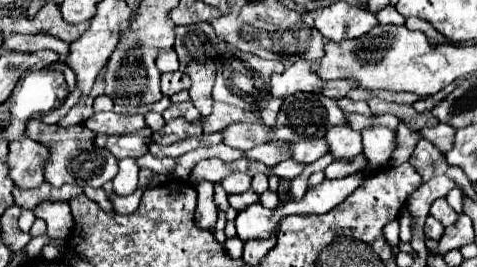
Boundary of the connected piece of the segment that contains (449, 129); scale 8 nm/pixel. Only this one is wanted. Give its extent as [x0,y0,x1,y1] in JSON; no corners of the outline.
[420,123,456,151]

